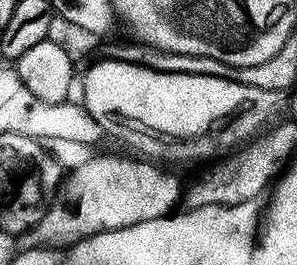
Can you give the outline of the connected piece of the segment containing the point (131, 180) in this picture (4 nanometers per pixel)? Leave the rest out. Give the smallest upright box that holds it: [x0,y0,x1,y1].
[56,155,181,243]

